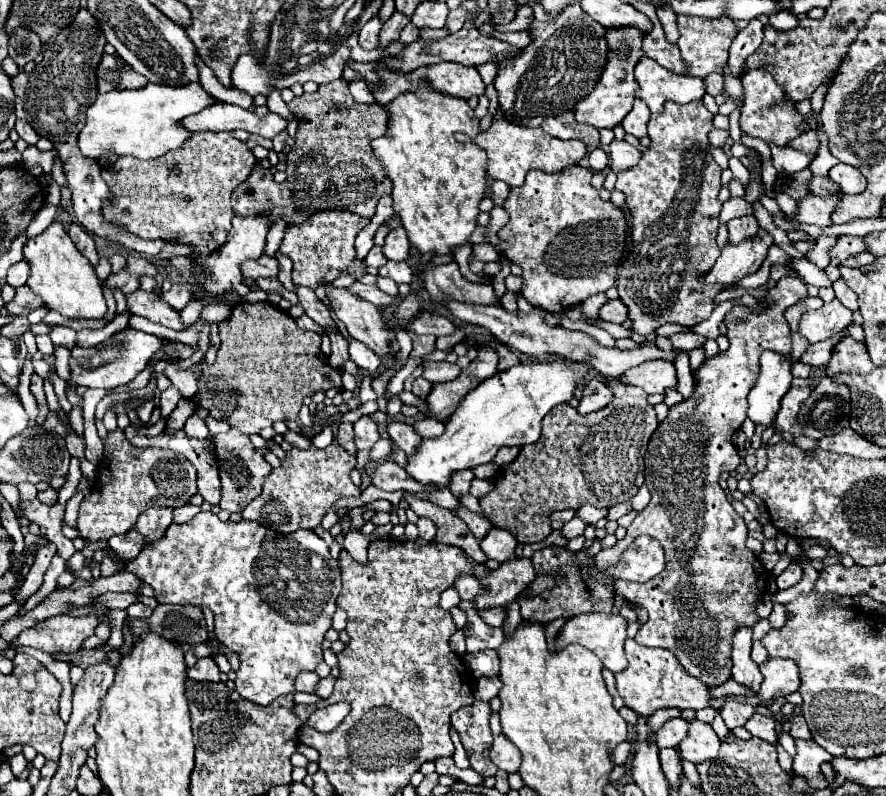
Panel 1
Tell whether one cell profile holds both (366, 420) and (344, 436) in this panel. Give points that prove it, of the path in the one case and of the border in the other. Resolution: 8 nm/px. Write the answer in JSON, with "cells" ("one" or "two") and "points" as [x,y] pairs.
{"cells":"two","points":[[353,424],[353,432],[355,435],[354,443],[357,447],[356,456]]}

